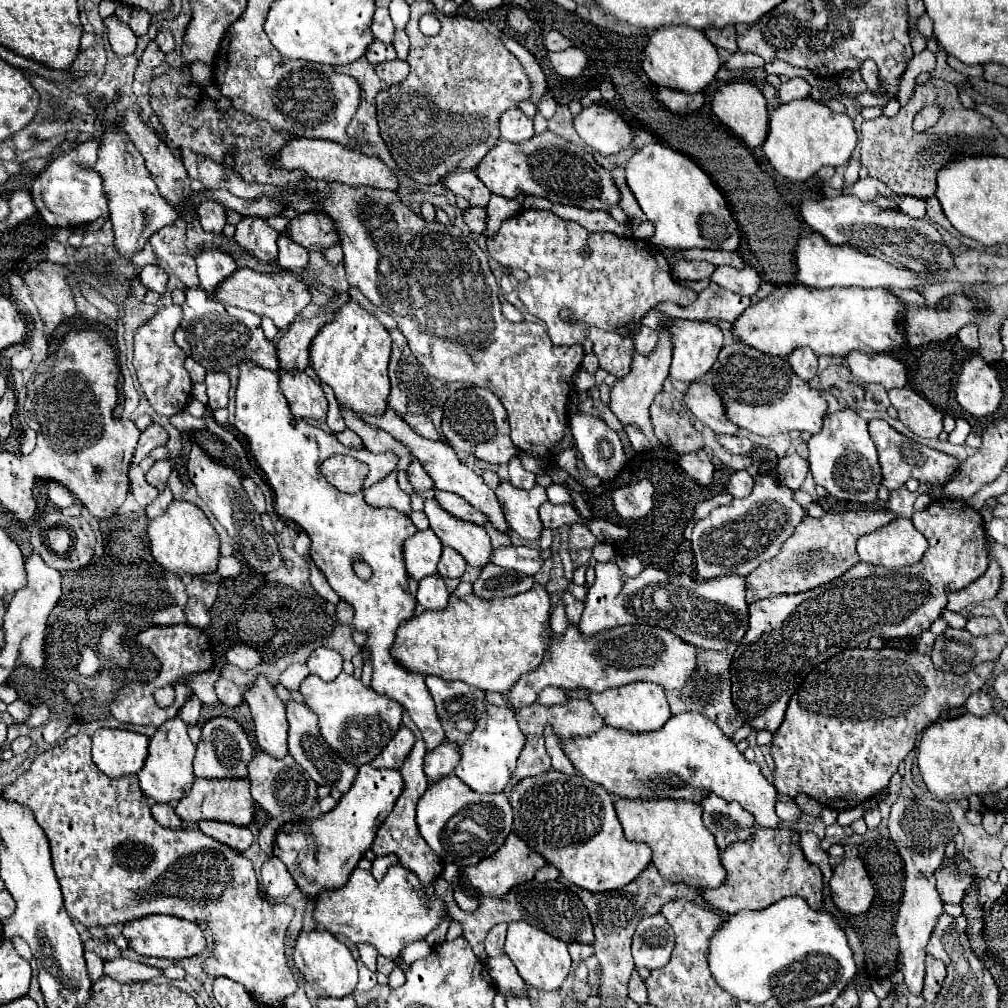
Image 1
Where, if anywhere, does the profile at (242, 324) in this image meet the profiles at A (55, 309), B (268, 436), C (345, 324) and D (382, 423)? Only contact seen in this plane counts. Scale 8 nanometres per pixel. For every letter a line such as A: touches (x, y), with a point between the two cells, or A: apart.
A: apart
B: touches (259, 366)
C: apart
D: apart

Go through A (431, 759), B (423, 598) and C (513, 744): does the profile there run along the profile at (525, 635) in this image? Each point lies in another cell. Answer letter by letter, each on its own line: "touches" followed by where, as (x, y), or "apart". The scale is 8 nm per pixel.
A: apart
B: touches (442, 608)
C: touches (457, 680)

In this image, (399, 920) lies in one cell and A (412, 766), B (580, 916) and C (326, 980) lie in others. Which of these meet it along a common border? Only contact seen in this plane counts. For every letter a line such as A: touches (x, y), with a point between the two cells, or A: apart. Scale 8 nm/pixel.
A: touches (413, 874)
B: touches (443, 903)
C: touches (327, 931)

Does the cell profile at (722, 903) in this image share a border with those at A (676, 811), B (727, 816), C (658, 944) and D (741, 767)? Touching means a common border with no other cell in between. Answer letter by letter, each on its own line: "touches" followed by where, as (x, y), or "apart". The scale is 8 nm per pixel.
A: touches (724, 878)
B: touches (739, 840)
C: apart
D: touches (765, 827)

